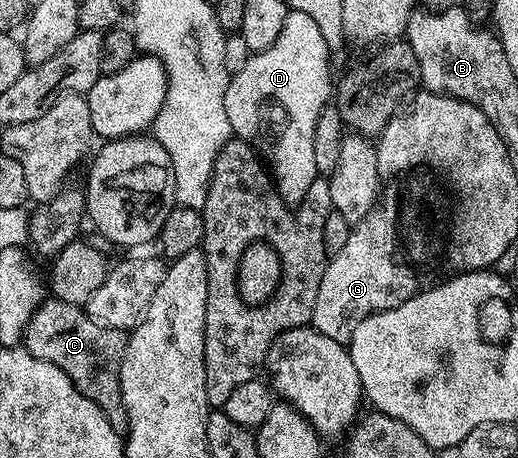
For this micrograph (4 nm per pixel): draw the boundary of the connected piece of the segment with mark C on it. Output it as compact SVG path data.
M46 297L42 300L39 307L32 313L24 334L24 346L26 350L32 353L32 357L43 359L60 369L64 369L64 373L68 373L72 385L76 385L76 389L80 389L80 393L84 393L84 397L88 397L105 413L112 429L116 429L119 433L125 433L130 429L130 418L126 416L120 385L118 384L118 370L122 364L122 354L126 348L126 341L127 336L123 332L112 327L96 325L92 321L92 317L88 317L79 304L60 301L53 297Z

